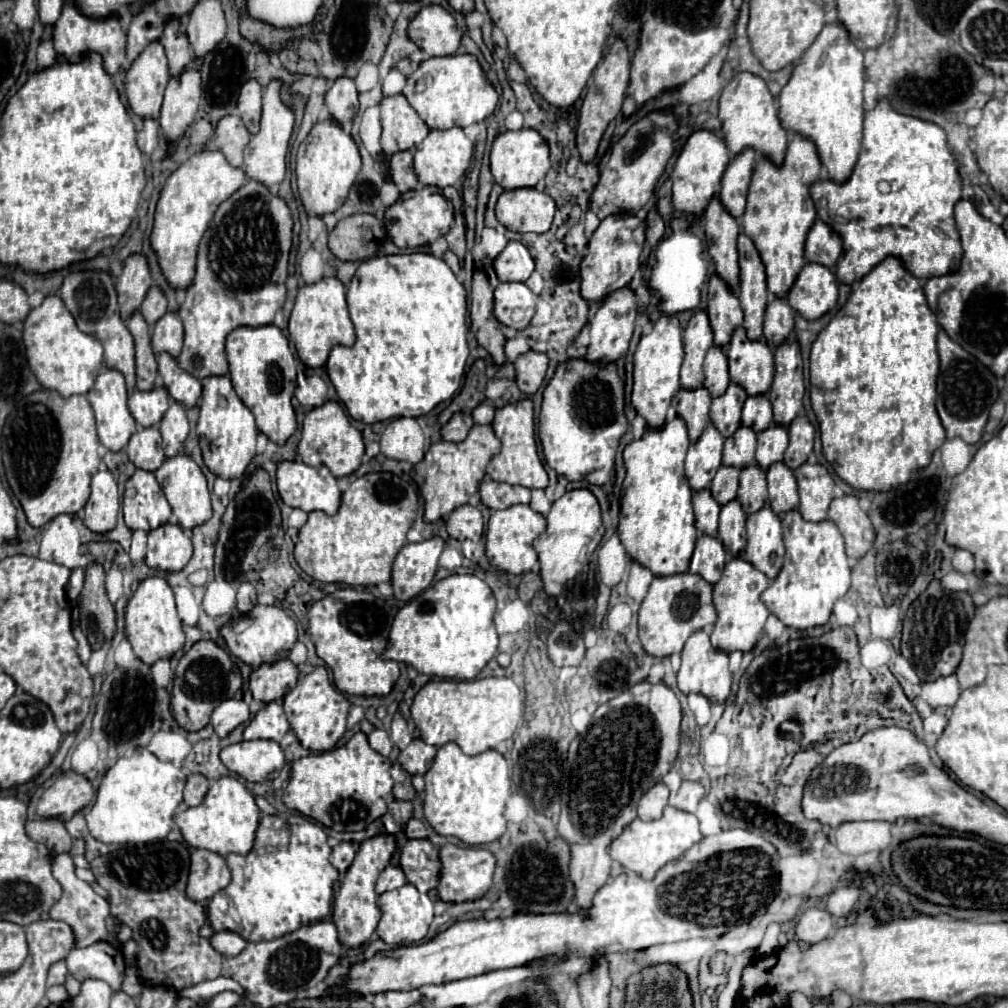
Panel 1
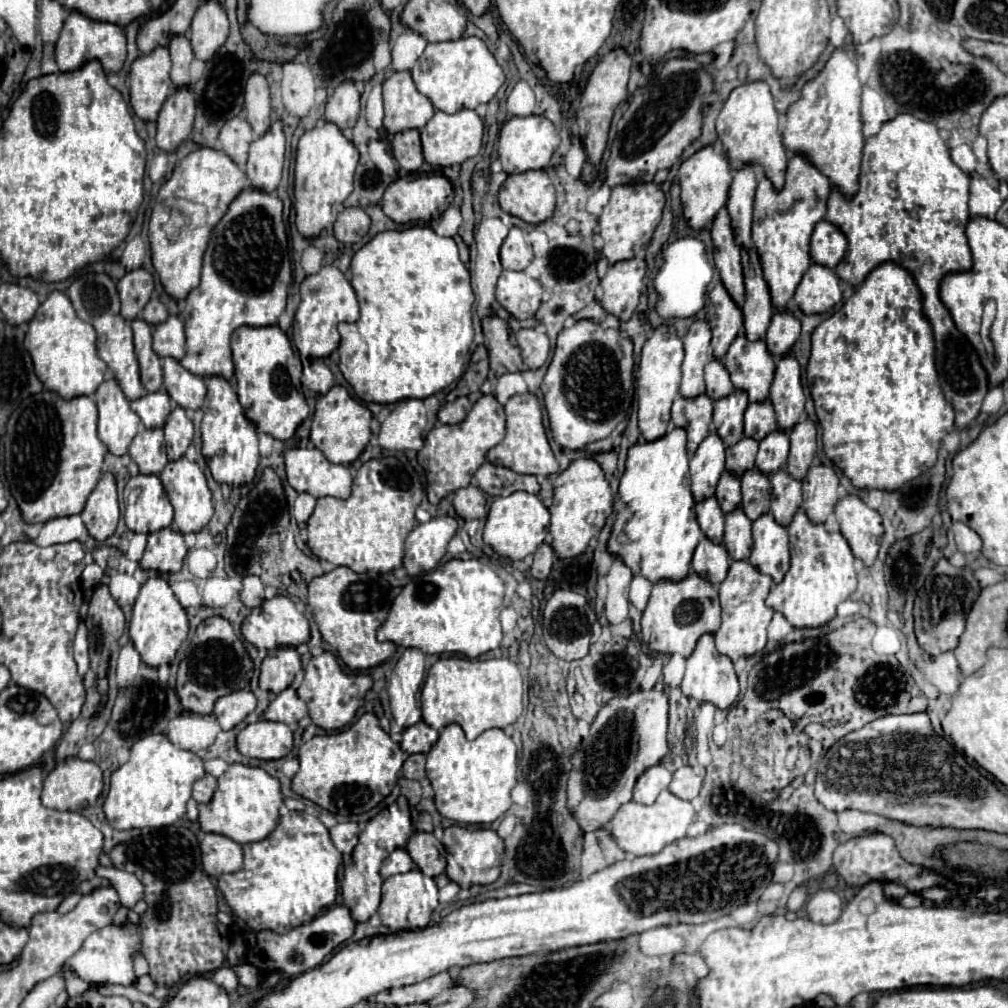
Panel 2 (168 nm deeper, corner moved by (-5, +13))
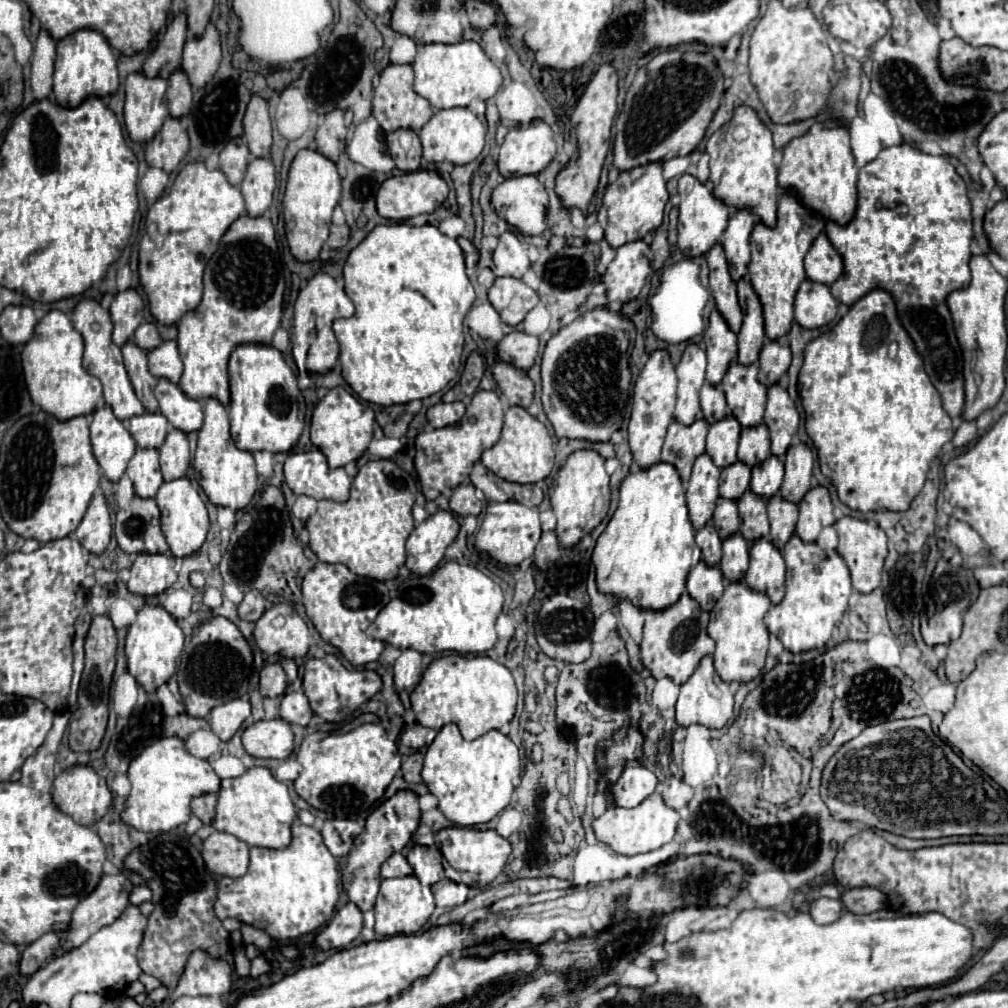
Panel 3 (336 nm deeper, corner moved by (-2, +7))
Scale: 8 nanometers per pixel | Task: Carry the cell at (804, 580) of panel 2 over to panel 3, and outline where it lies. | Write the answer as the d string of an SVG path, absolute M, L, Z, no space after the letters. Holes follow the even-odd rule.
M797 534L783 548L787 564L785 598L771 606L765 614L765 624L771 634L777 634L783 646L791 652L805 652L823 646L847 610L851 596L851 576L845 560L835 550L823 550L815 542L803 542Z

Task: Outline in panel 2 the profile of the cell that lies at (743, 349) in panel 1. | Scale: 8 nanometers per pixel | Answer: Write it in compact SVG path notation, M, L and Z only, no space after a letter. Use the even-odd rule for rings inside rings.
M740 334L724 356L724 368L728 370L734 388L744 390L750 402L768 400L776 364L762 340L748 342L744 334Z

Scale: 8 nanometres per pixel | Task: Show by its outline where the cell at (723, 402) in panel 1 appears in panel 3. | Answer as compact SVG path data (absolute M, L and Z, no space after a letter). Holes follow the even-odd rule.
M733 414L725 416L723 420L709 426L707 436L707 454L713 458L713 462L723 468L737 460L737 440L739 440L741 424Z

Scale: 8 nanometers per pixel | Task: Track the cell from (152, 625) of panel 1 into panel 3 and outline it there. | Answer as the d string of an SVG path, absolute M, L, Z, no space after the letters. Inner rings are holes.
M145 604L137 612L137 620L129 626L125 638L125 654L127 654L127 670L135 676L135 680L147 690L153 692L157 686L165 684L177 666L177 658L183 652L183 630L169 612L165 612L159 604Z

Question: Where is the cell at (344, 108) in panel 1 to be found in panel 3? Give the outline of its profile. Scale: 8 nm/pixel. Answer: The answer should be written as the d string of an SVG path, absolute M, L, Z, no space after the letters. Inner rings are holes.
M337 108L337 112L325 114L317 128L317 136L315 136L317 152L321 152L327 158L337 162L339 152L345 148L345 136L347 136L345 112L341 112L341 108Z

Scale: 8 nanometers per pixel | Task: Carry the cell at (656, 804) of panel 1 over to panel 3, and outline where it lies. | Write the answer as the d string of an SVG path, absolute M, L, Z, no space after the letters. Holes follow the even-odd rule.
M635 762L627 766L619 776L619 780L611 786L611 792L615 796L613 804L623 808L635 808L657 788L659 788L659 780L655 772L647 770L641 762Z

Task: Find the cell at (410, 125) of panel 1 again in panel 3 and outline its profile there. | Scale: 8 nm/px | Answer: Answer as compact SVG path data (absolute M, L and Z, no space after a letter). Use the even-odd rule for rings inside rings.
M389 64L379 76L379 86L375 88L375 98L373 98L373 118L379 122L379 126L385 132L395 132L399 128L409 128L409 130L419 132L429 122L431 116L433 116L431 104L413 92L413 70L411 70L411 66Z

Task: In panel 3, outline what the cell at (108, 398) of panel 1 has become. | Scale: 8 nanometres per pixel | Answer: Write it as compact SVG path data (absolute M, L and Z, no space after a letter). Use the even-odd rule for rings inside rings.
M109 404L99 406L91 414L91 446L103 476L113 482L123 476L127 462L137 450L127 426L113 414Z

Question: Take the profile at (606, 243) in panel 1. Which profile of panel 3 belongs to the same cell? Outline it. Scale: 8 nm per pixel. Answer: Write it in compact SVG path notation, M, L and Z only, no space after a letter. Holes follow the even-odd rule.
M651 162L627 172L621 172L619 178L607 186L603 196L603 206L599 210L599 224L605 230L605 240L611 248L619 248L621 244L641 240L649 232L655 232L663 222L663 210L669 200L669 192L665 188L665 180L661 176L661 164Z

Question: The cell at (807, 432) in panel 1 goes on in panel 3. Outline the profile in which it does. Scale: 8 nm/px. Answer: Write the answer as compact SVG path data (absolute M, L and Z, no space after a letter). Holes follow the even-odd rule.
M799 442L785 452L785 478L781 484L781 496L789 502L799 502L811 488L813 454L807 444Z

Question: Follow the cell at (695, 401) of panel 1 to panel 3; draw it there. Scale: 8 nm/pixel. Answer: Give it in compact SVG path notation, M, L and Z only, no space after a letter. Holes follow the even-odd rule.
M705 418L695 420L689 426L679 424L677 420L673 420L669 430L667 430L661 460L673 464L677 468L677 472L681 474L683 482L689 480L691 466L693 466L695 458L705 452L707 430L709 430L709 424L707 424Z

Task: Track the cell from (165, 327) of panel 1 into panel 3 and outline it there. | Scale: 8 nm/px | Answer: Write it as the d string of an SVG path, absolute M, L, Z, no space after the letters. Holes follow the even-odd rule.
M165 340L161 342L157 348L149 350L149 372L153 372L155 378L169 378L175 384L181 378L183 372L183 362L179 358L179 350L177 350L177 342L175 340Z

